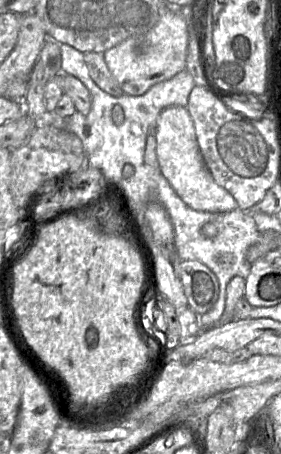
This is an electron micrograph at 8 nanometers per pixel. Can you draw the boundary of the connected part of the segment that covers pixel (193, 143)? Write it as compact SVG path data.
M169 106L158 116L156 129L156 156L162 175L178 196L192 209L224 213L238 208L236 200L218 185L199 150L193 120L184 106Z

